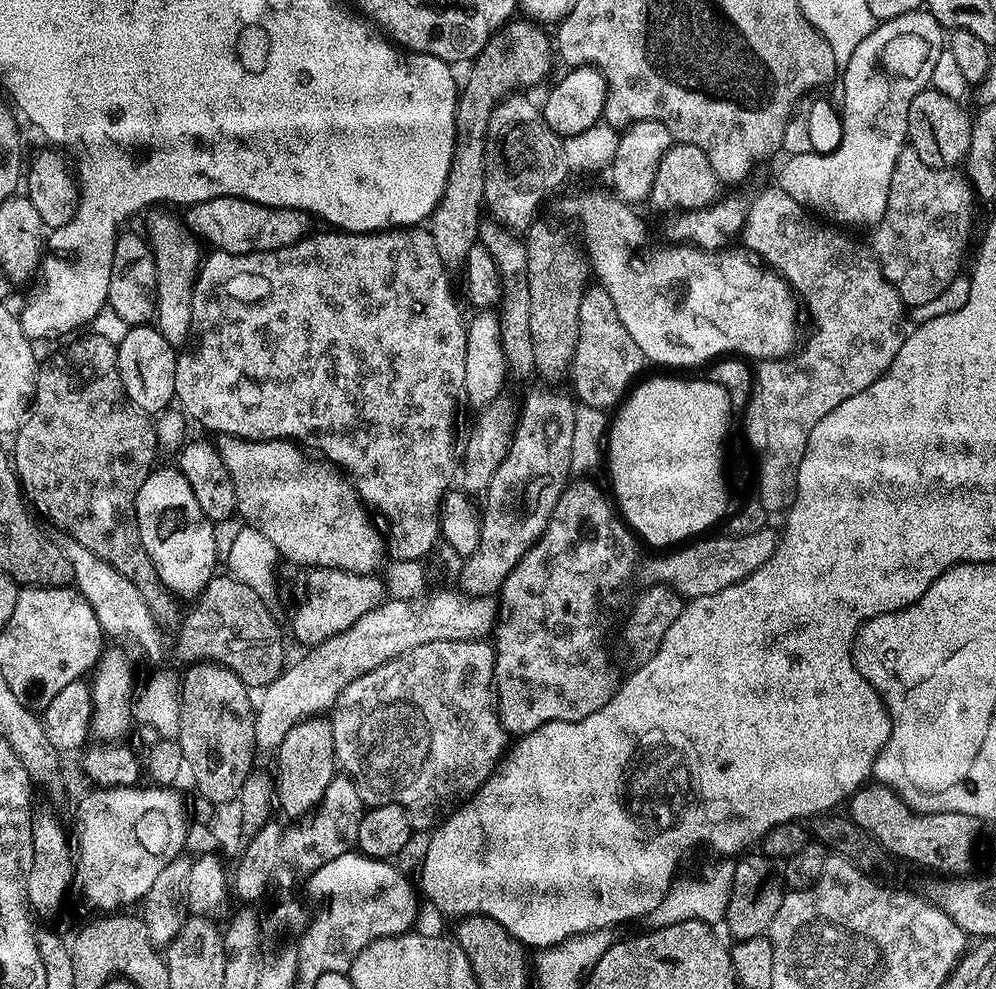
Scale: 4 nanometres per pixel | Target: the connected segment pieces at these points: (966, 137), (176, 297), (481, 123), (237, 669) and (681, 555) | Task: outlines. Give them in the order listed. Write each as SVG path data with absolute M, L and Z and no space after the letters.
M931 86L922 89L910 102L907 143L931 168L956 168L967 157L972 141L973 117L959 100L946 98Z
M166 208L151 209L146 215L146 230L144 229L145 237L148 244L151 246L152 253L155 258L156 270L156 315L154 322L159 332L164 338L175 348L183 347L189 336L191 335L192 318L193 318L193 296L194 286L199 276L200 265L204 254L200 252L202 246L199 237L192 231L187 223L180 219Z
M524 18L505 24L499 32L492 35L490 42L486 42L486 46L476 55L476 59L471 61L469 68L472 69L468 72L468 81L465 84L463 81L462 87L459 89L456 102L456 141L450 162L450 174L446 178L442 198L430 217L430 231L434 238L434 246L438 246L438 258L442 258L445 268L449 270L455 270L455 268L460 270L465 267L470 254L470 246L477 244L480 235L480 221L482 219L480 208L482 212L485 207L484 139L488 136L490 114L505 96L515 90L524 90L520 88L528 88L531 84L542 83L544 75L548 72L548 66L552 62L552 56L554 60L549 37L547 40L536 28L539 27L535 23Z
M229 574L213 575L211 582L200 594L192 608L192 613L179 621L180 629L176 632L176 656L191 666L201 662L220 664L228 668L243 684L252 690L263 690L270 682L280 677L286 667L284 660L284 636L280 633L280 624L272 617L269 601L259 596L254 589L243 582L236 581Z
M762 528L750 536L736 537L726 534L724 538L700 538L684 547L667 553L652 564L652 580L670 586L681 599L706 597L718 590L737 584L756 569L760 569L773 556L778 543L777 533Z

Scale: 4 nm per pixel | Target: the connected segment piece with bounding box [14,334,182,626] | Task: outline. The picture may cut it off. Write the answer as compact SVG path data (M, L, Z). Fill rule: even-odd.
M87 334L54 353L45 364L43 361L36 370L32 410L27 422L15 433L14 440L14 467L31 501L33 498L45 508L65 535L72 535L79 544L86 546L86 550L110 562L120 574L126 574L126 578L138 586L138 594L142 594L142 602L146 602L157 625L179 621L182 611L176 605L177 597L158 578L156 567L146 554L146 546L142 546L136 521L136 492L142 490L142 482L146 482L157 463L156 425L153 417L125 394L118 374L116 345L105 338Z

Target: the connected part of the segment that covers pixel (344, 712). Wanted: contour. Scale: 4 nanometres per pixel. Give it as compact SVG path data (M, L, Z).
M484 640L464 641L434 641L426 645L418 646L408 653L396 657L395 660L387 660L382 666L378 666L372 672L362 674L336 699L336 703L330 709L332 733L334 734L334 750L341 769L344 768L347 775L356 783L358 794L362 802L368 808L377 808L387 804L400 804L412 817L412 827L416 830L428 830L439 825L441 821L452 815L465 800L469 800L496 771L496 765L500 763L506 752L506 733L500 721L500 710L496 698L494 681L496 678L496 650L491 643Z

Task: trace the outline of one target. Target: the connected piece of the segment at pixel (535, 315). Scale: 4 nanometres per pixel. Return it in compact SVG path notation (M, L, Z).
M540 223L529 224L523 237L528 251L526 274L530 278L530 338L534 341L535 375L544 380L567 381L580 337L578 302L590 280L590 265L577 245L576 249L562 233Z

